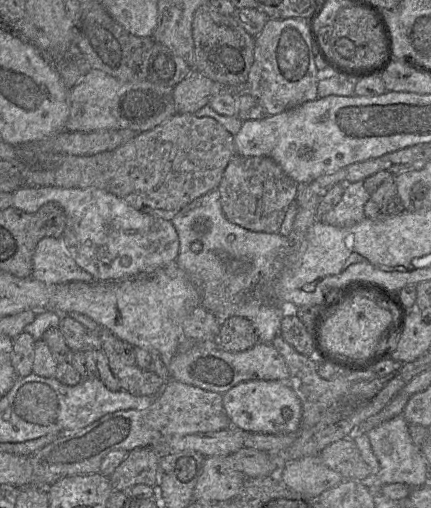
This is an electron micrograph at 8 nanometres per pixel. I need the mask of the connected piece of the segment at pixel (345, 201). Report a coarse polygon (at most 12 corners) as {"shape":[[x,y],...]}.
{"shape":[[363,181],[346,183],[341,200],[319,221],[339,228],[365,218]]}

